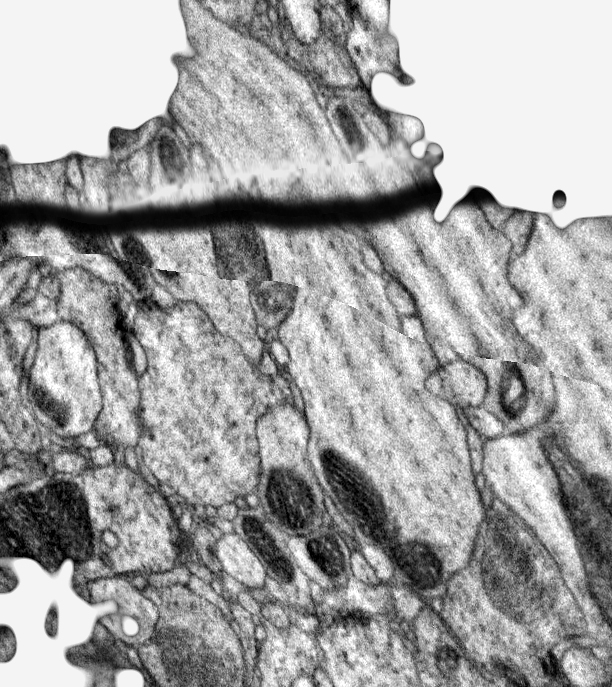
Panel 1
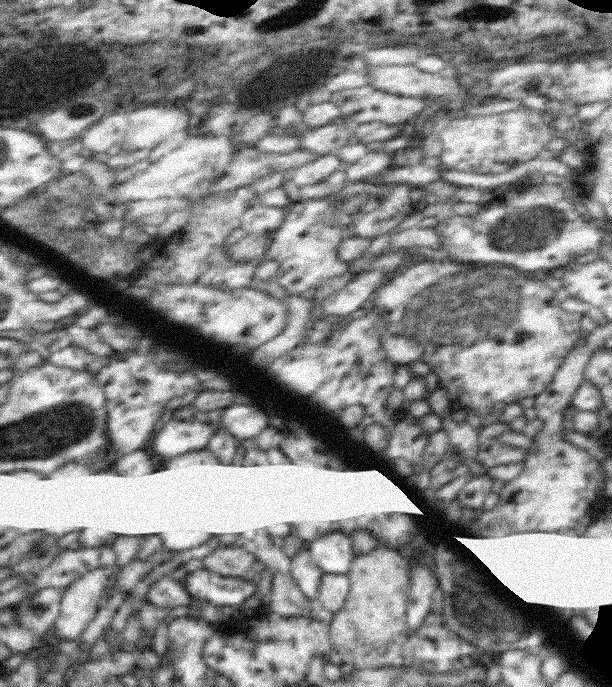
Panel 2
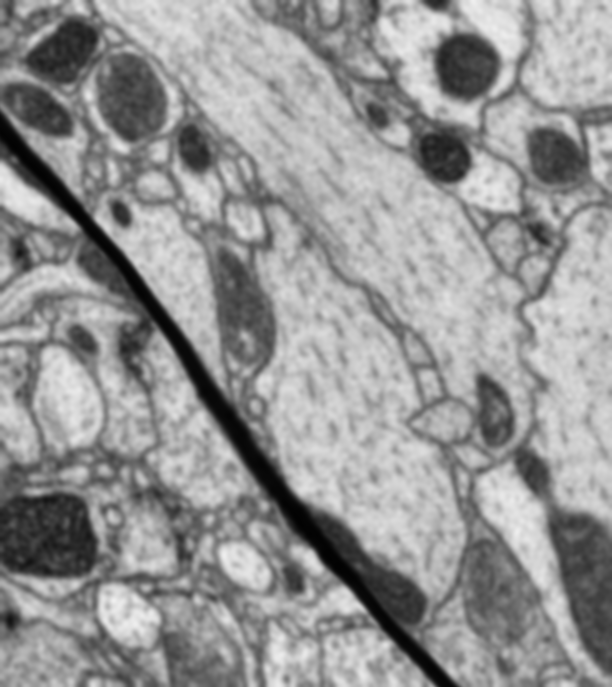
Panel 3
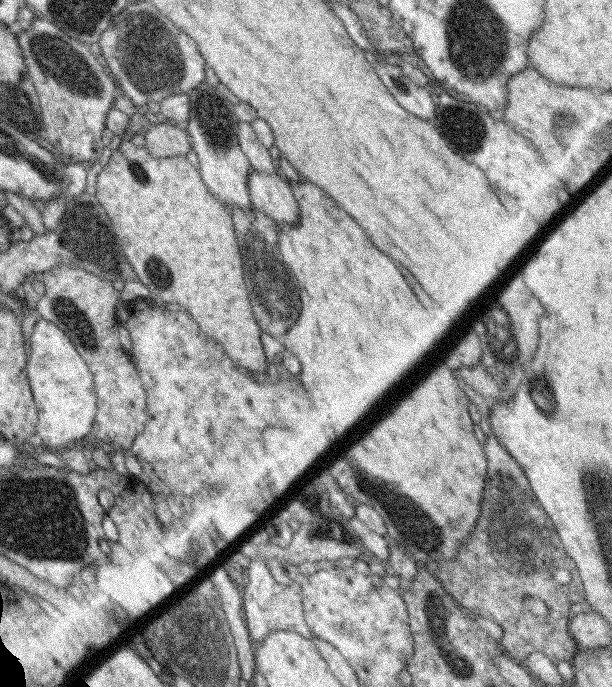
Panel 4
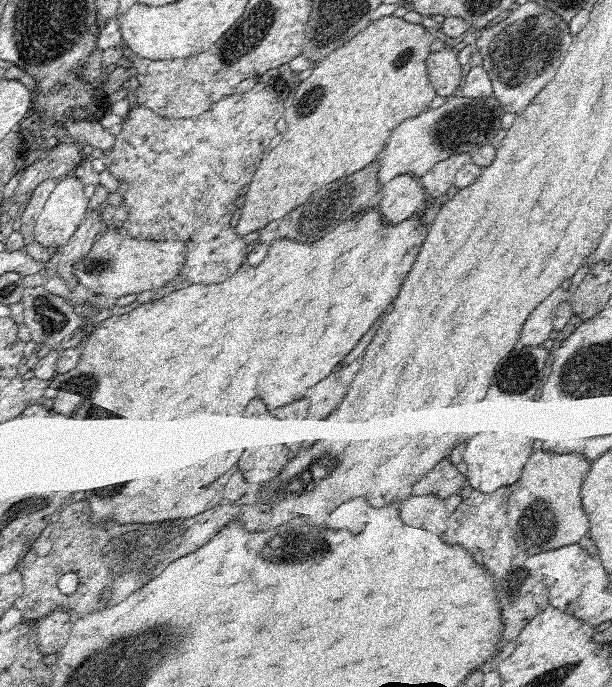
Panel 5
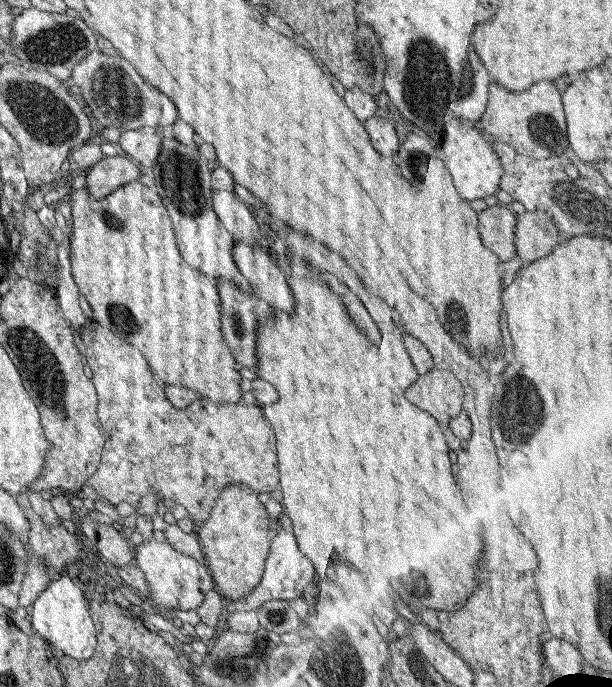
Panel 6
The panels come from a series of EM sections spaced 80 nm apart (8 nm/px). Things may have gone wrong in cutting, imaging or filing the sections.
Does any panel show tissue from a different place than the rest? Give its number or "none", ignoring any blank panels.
2

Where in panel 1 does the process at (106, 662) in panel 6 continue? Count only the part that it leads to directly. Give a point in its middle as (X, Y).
(199, 662)

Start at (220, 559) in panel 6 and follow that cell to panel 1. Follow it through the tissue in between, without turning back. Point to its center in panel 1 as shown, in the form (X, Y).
(290, 495)

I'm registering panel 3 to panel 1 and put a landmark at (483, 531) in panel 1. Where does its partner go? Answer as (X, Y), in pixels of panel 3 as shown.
(466, 561)

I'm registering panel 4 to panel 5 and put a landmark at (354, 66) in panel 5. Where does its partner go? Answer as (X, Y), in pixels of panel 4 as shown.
(134, 224)

